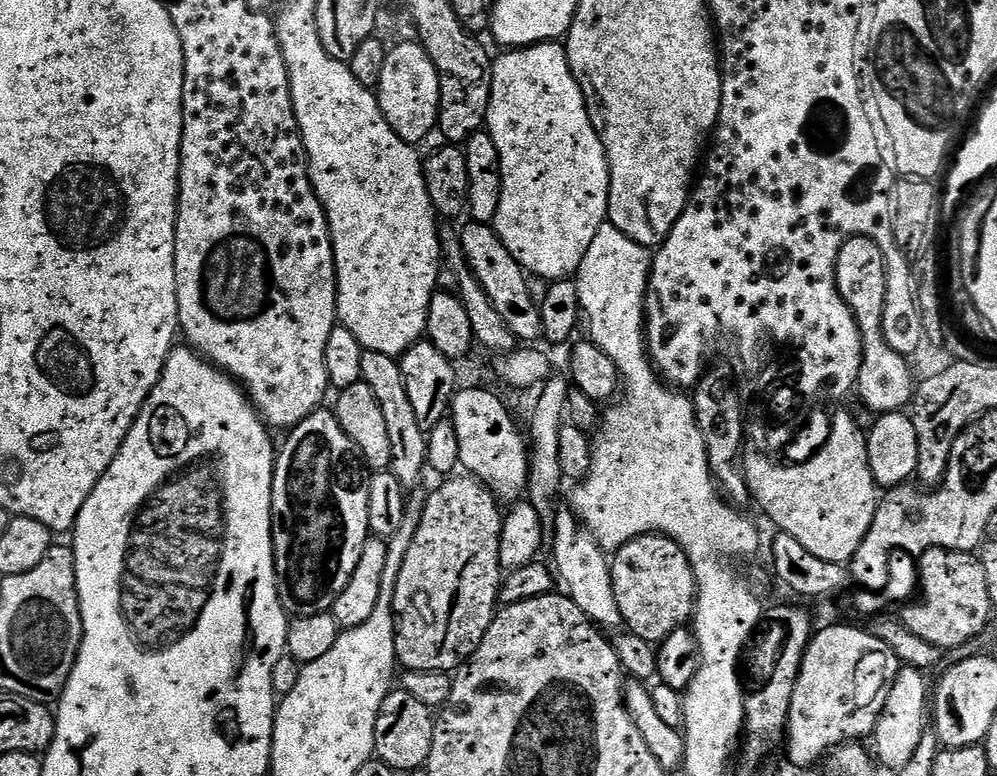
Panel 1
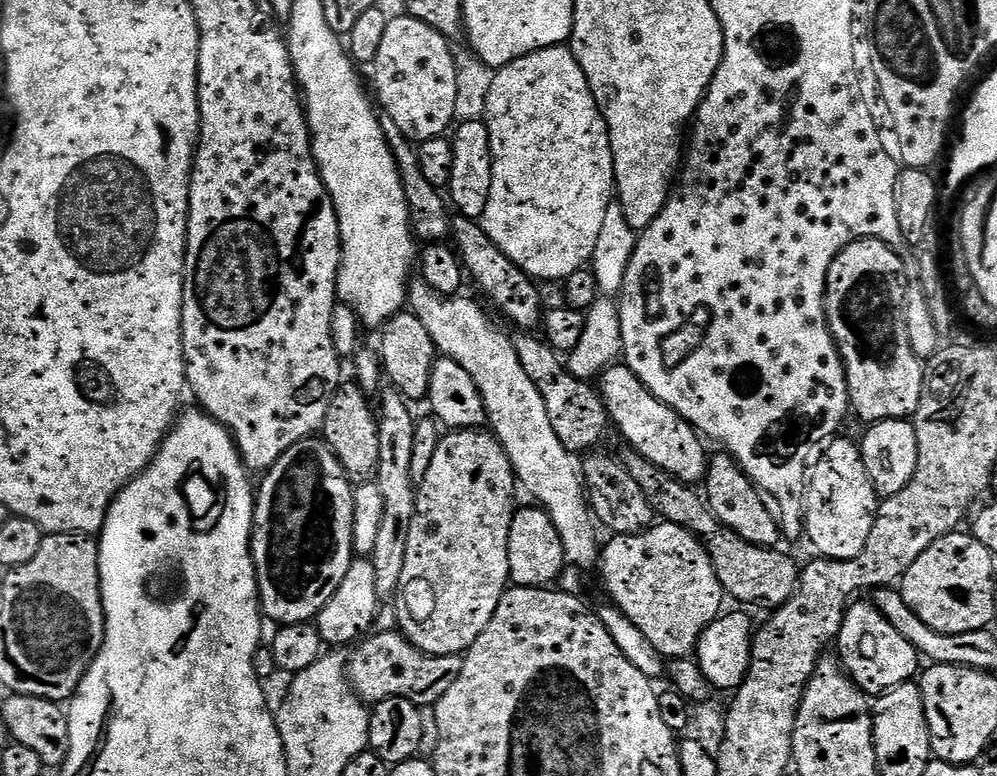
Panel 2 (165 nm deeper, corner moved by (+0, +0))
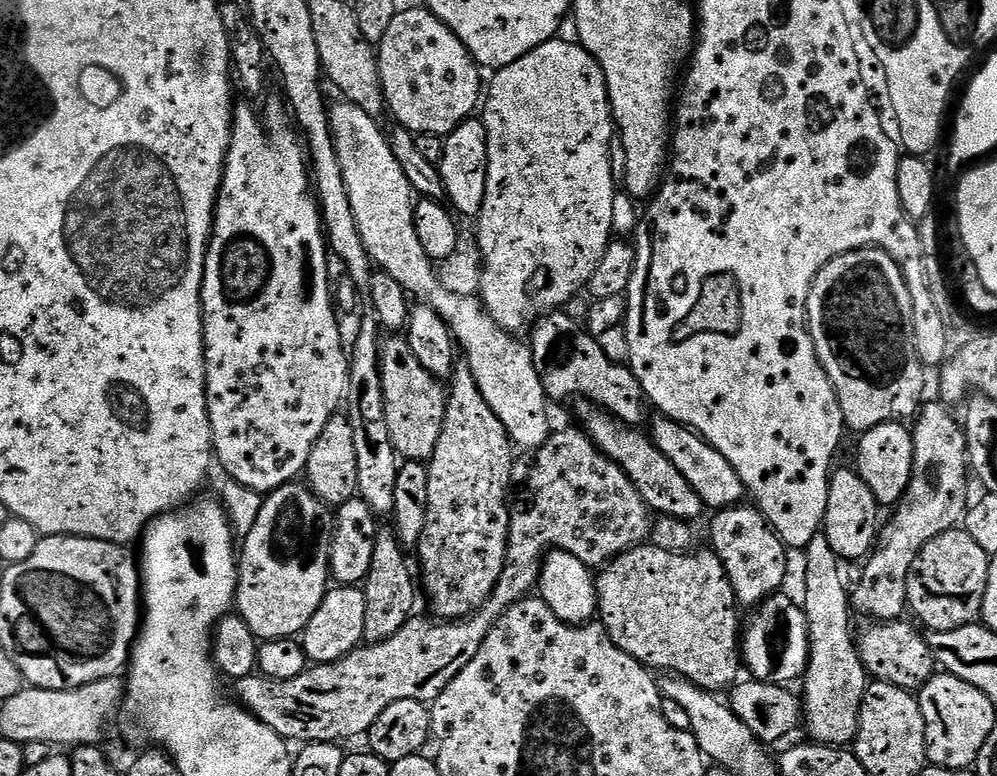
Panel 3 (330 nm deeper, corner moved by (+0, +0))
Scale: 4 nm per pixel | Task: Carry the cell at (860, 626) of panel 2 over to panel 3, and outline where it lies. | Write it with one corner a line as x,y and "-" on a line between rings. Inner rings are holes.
943,402
935,403
925,403
915,417
916,428
911,429
912,445
914,446
912,480
908,484
904,499
893,511
897,512
893,514
892,521
888,525
886,525
887,523
883,525
878,536
878,543
863,565
863,567
865,566
864,573
861,574
856,589
853,587
850,592
851,607
857,613
860,611
864,616
873,616
871,619
876,622
899,620
905,615
903,612
906,612
908,608
908,575
918,558
918,554
930,541
938,538
938,534
949,532
951,528
957,527
963,521
970,507
970,499
968,500
970,465
968,463
966,434
957,413
955,416
952,413
955,411

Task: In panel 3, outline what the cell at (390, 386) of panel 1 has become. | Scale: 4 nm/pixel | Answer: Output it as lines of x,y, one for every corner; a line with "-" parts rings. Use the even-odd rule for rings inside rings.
377,531
374,542
374,559
370,562
370,574
365,578
362,591
366,598
366,626
364,644
378,644
394,638
406,622
413,619
418,596
418,580
412,577
412,568
408,565
409,553
396,538
395,531

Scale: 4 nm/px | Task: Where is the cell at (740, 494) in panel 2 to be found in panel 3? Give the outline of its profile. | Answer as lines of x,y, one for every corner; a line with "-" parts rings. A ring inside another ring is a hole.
739,504
717,511
710,526
711,549
724,563
737,605
755,609
777,595
788,576
789,549
782,543
768,521
753,505

